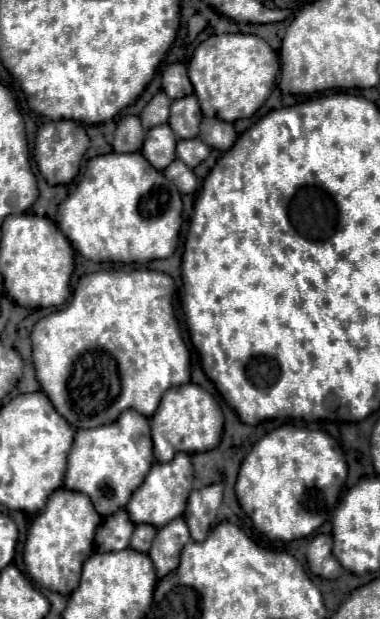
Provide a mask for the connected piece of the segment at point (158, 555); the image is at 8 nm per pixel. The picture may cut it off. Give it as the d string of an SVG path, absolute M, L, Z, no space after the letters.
M176 517L168 525L160 527L150 549L150 557L154 561L158 579L168 575L178 567L180 551L190 541L190 531L186 529L186 521L182 517Z

